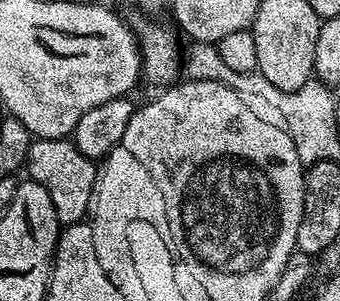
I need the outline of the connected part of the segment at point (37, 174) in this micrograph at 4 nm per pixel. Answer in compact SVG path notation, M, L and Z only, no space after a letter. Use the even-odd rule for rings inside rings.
M34 138L27 149L24 170L29 171L32 182L43 185L55 205L55 217L58 224L80 223L89 214L89 202L93 199L93 190L97 177L98 164L89 159L75 146L72 138L39 139Z

